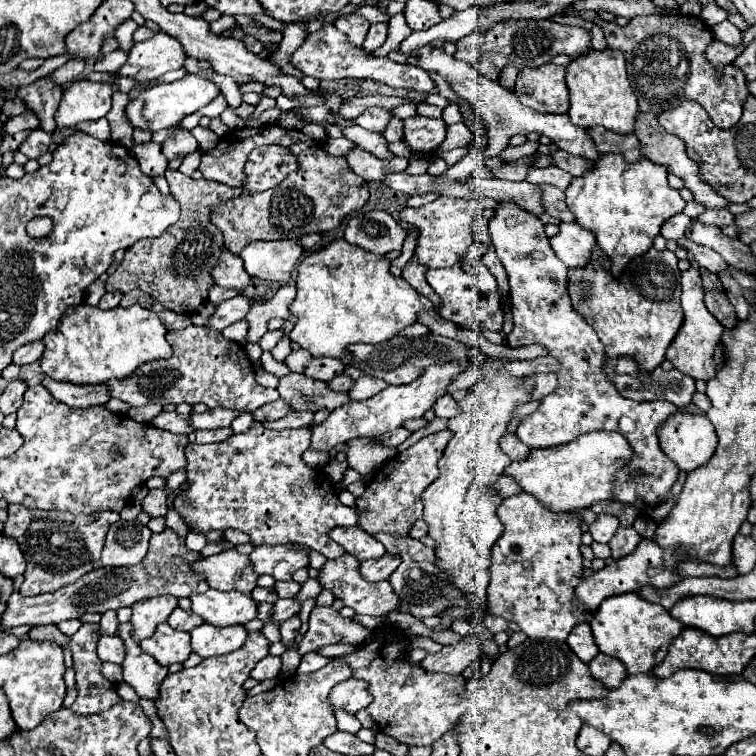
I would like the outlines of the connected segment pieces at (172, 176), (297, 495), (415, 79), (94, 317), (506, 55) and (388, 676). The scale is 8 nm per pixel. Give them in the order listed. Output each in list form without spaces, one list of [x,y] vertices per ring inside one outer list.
[[[166,170],[166,180],[170,184],[170,194],[180,200],[182,214],[180,220],[170,226],[160,238],[138,240],[130,250],[126,250],[122,264],[106,280],[106,290],[130,292],[134,288],[148,292],[164,308],[178,314],[192,314],[208,298],[208,288],[214,284],[210,278],[210,268],[216,264],[222,250],[222,234],[210,222],[210,210],[222,200],[236,198],[238,188],[230,188],[220,182],[192,180],[178,170]]]
[[[254,422],[248,432],[232,434],[230,440],[218,444],[188,444],[186,472],[190,488],[174,500],[174,506],[180,512],[180,516],[188,524],[196,526],[200,532],[208,532],[210,528],[216,530],[236,528],[246,532],[254,546],[294,542],[324,554],[328,560],[340,558],[344,550],[336,542],[330,542],[328,532],[334,526],[356,526],[358,512],[356,508],[344,506],[336,498],[336,490],[324,472],[308,468],[302,462],[302,454],[308,450],[308,446],[310,446],[310,428],[268,430],[260,422]]]
[[[324,24],[320,30],[310,32],[306,36],[306,40],[302,42],[302,46],[288,58],[288,62],[298,68],[302,74],[306,76],[314,76],[320,80],[340,80],[340,78],[370,78],[376,82],[384,82],[392,88],[406,88],[406,90],[416,90],[416,92],[436,92],[436,84],[434,80],[422,72],[420,68],[412,66],[412,64],[396,64],[390,58],[378,58],[368,54],[362,48],[354,48],[354,44],[350,44],[346,40],[346,36],[342,32],[338,32],[334,28],[334,24]]]
[[[80,304],[68,308],[56,332],[44,336],[46,350],[40,358],[40,368],[54,380],[66,380],[72,384],[102,384],[110,378],[126,378],[140,364],[172,354],[166,342],[166,328],[152,310],[142,306],[100,310],[98,306]]]
[[[506,20],[502,24],[494,24],[486,32],[472,32],[456,42],[454,58],[464,60],[472,68],[476,68],[482,76],[492,80],[498,78],[498,72],[508,64],[514,64],[518,70],[522,68],[538,68],[548,64],[550,58],[558,54],[568,54],[572,58],[586,54],[590,48],[590,32],[584,28],[554,24],[554,20]]]
[[[374,630],[372,636],[358,646],[356,652],[342,656],[354,670],[354,678],[366,680],[374,696],[368,714],[378,722],[380,730],[408,746],[430,746],[444,736],[462,716],[462,692],[466,680],[450,674],[430,674],[418,664],[404,660],[402,636],[390,630]]]

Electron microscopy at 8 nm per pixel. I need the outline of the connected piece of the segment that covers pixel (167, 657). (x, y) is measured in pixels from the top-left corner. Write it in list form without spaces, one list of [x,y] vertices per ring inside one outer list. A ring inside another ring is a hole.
[[[166,622],[160,624],[152,638],[146,638],[140,642],[142,650],[156,658],[158,664],[170,666],[174,662],[184,662],[192,648],[190,648],[190,634],[178,632],[170,628]]]

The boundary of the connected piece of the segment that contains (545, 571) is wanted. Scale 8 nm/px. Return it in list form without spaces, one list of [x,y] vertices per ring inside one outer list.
[[[520,492],[512,498],[502,500],[498,506],[498,518],[504,524],[502,536],[492,548],[492,566],[490,566],[490,586],[488,586],[488,606],[490,614],[502,616],[508,622],[516,622],[528,638],[552,638],[566,640],[570,630],[580,622],[590,622],[594,610],[588,610],[578,598],[574,588],[582,582],[582,554],[580,554],[580,514],[554,514],[542,506],[534,496]]]

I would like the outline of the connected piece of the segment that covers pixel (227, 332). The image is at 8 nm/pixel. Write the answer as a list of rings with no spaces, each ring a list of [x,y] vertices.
[[[242,320],[242,322],[234,322],[232,326],[224,328],[222,330],[222,336],[226,336],[226,340],[234,340],[234,342],[244,342],[246,340],[246,332],[248,332],[248,322]]]

